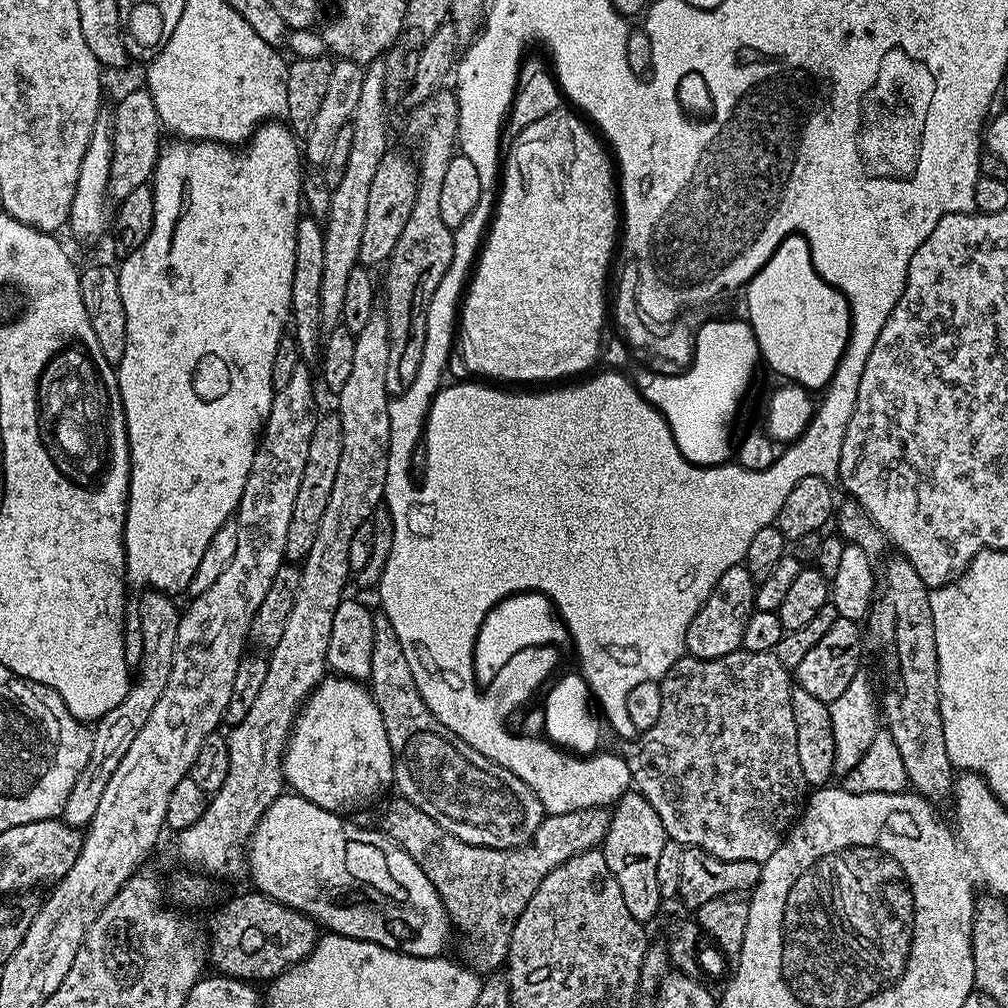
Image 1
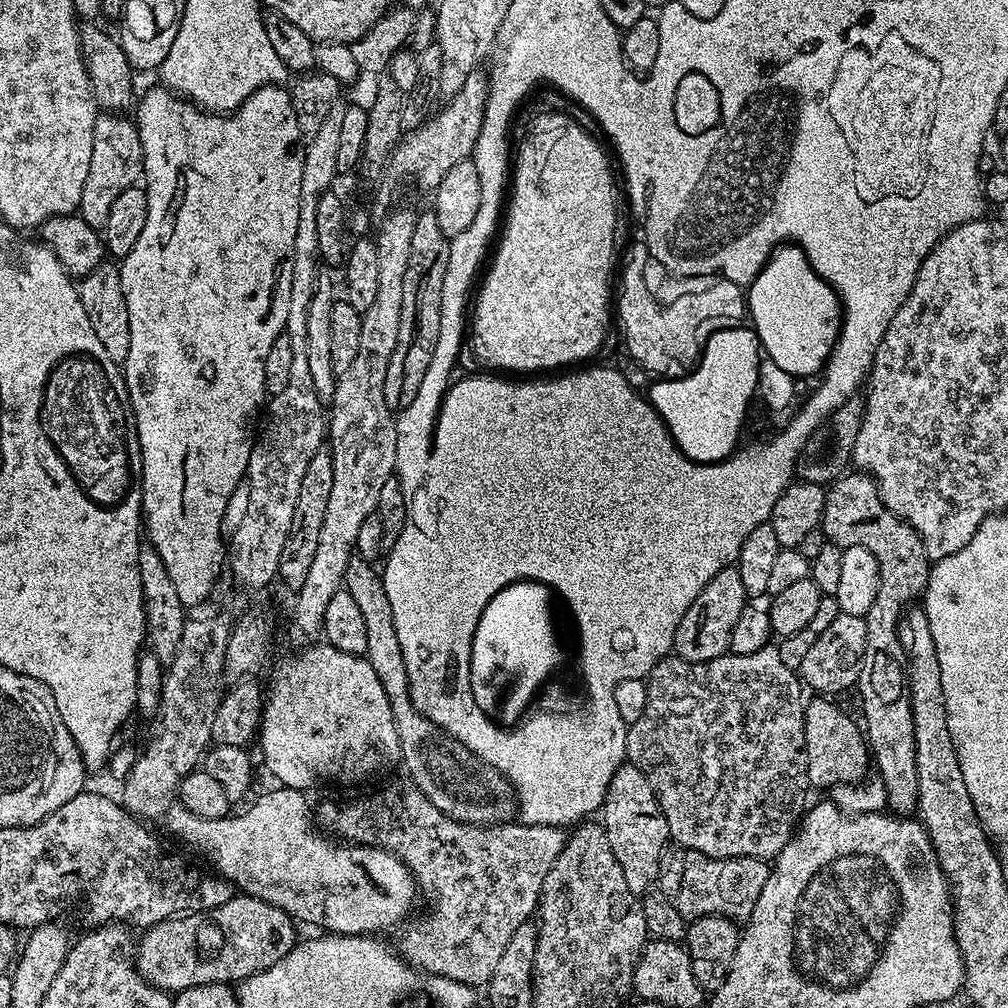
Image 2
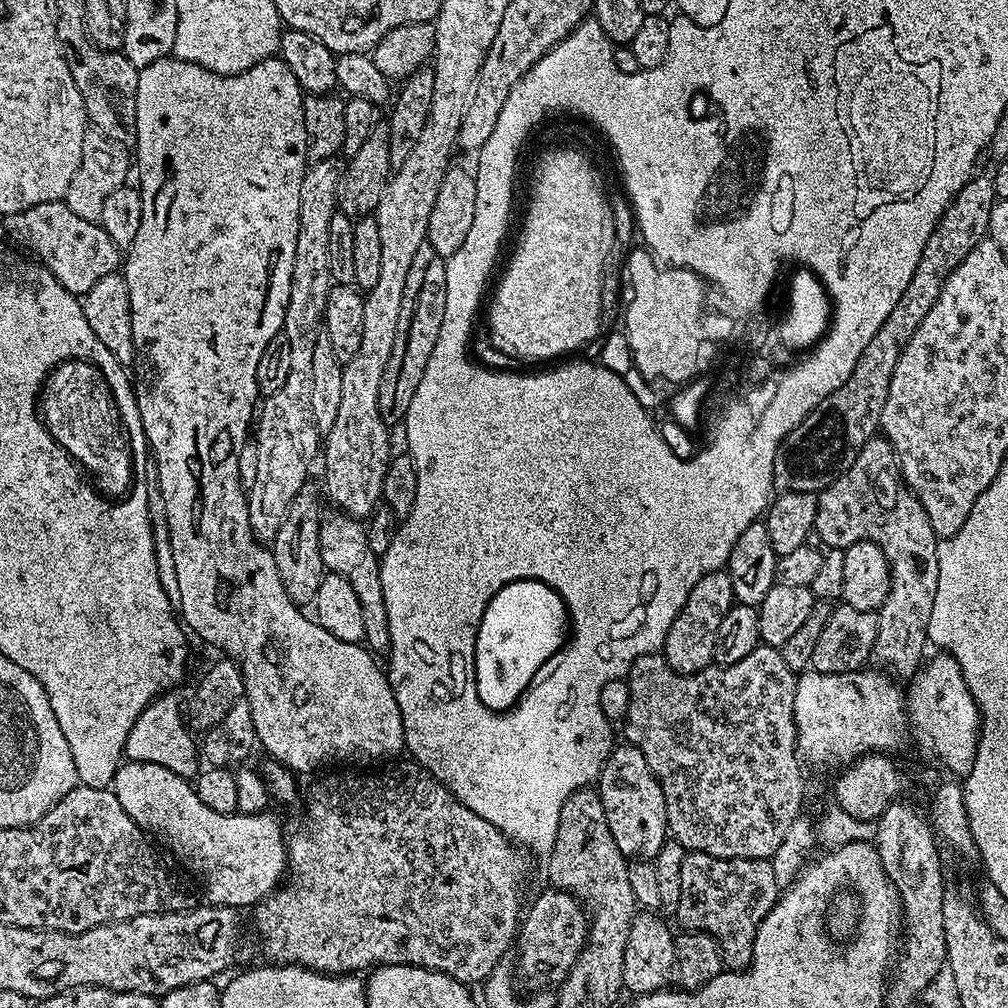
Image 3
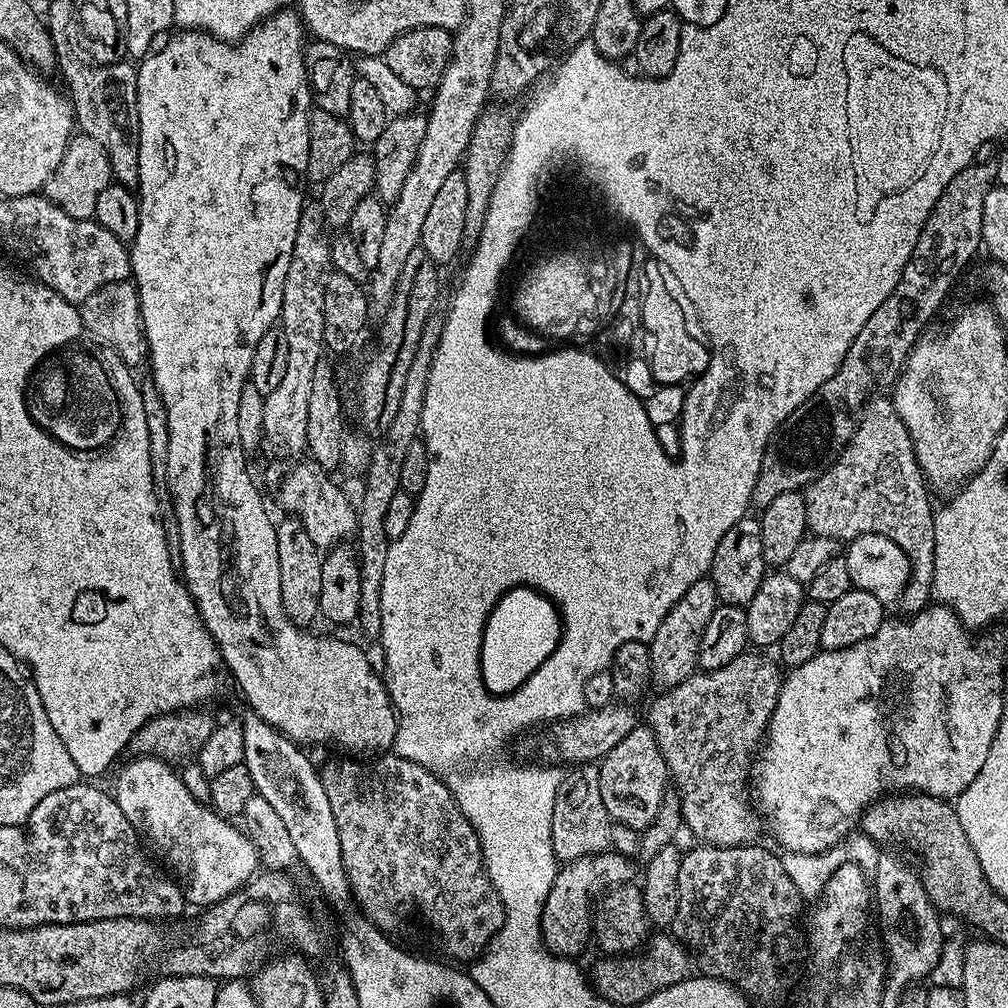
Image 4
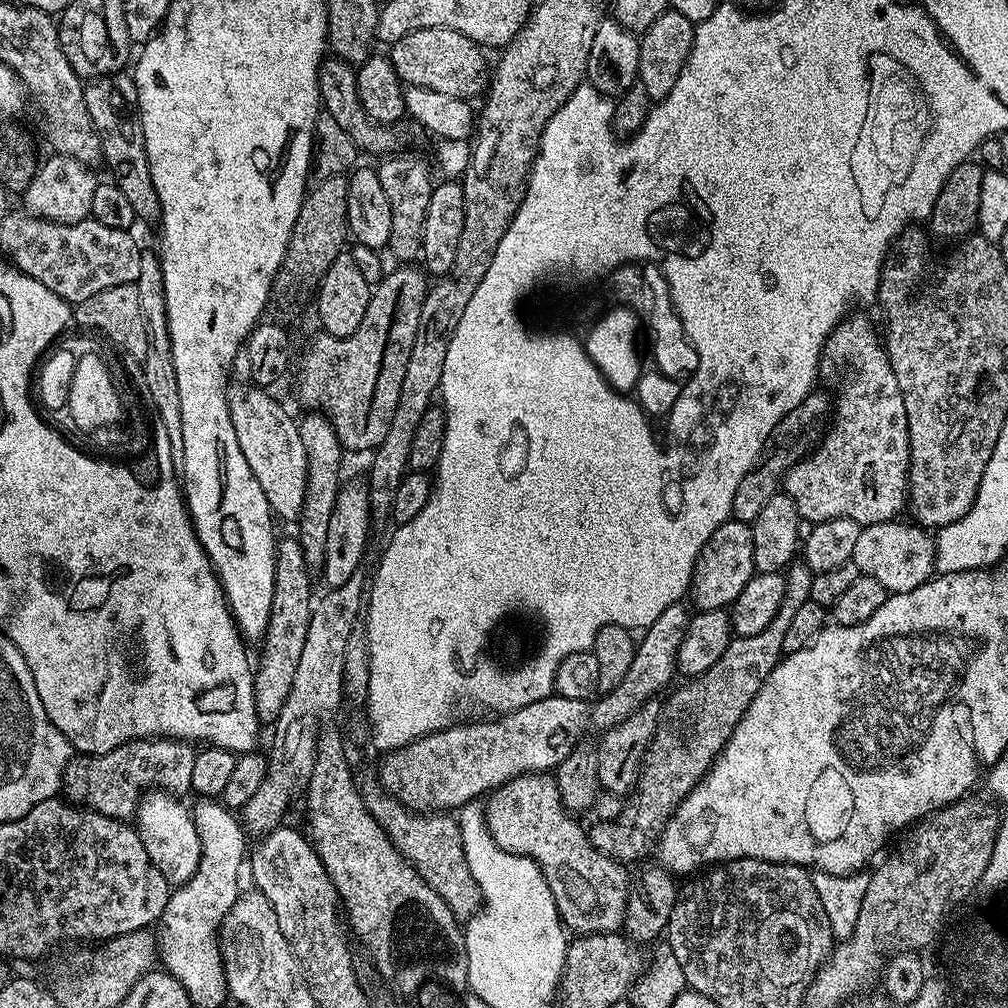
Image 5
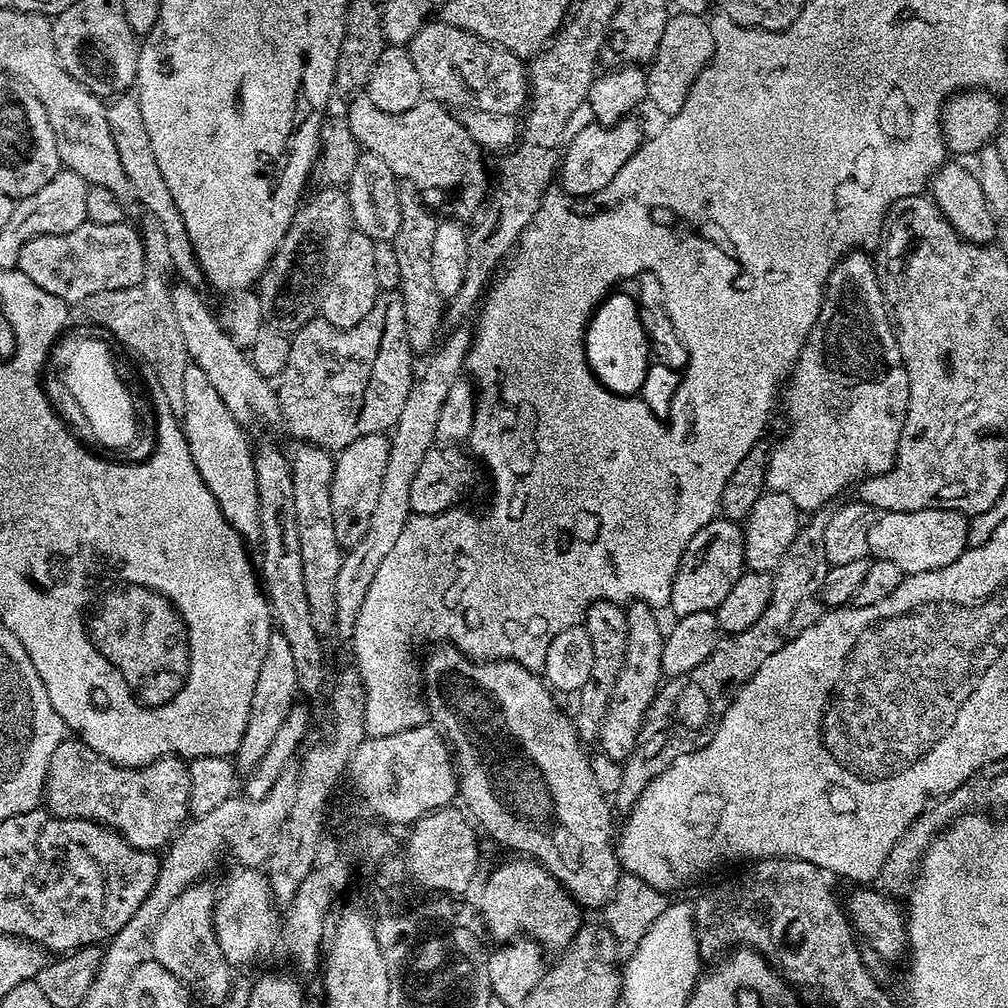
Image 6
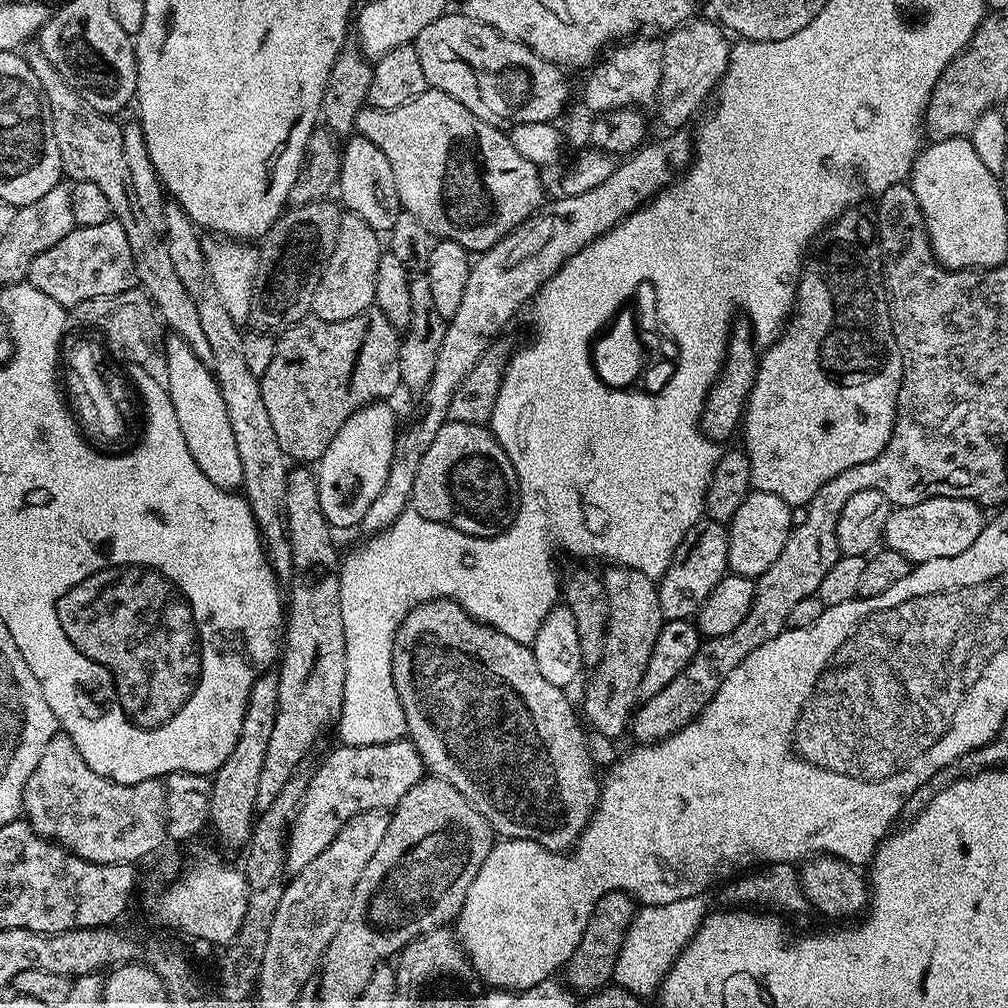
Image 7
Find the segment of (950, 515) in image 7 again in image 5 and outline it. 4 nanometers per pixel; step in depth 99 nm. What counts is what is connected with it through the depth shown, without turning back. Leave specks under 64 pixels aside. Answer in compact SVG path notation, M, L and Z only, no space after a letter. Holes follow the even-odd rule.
M894 519L863 525L851 559L851 563L858 566L862 576L878 578L878 582L882 582L882 586L889 594L909 592L934 576L935 539L915 523L912 523L913 525L900 523L899 519Z

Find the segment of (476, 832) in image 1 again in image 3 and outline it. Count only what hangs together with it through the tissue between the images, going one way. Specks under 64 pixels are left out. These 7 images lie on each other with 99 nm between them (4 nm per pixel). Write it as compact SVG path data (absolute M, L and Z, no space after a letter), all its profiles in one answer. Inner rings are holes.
M347 514L325 515L320 521L320 553L325 569L342 574L358 594L362 605L363 643L373 653L387 653L390 649L390 618L386 618L386 597L382 595L380 560L370 550L368 529L357 517Z

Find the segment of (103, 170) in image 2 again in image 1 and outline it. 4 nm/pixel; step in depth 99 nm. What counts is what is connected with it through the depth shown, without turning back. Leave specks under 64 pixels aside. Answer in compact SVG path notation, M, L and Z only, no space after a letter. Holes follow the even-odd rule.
M147 90L128 92L116 104L116 113L110 116L112 121L112 177L108 183L108 194L113 201L119 202L126 194L138 190L138 186L148 184L152 173L156 171L156 157L160 155L162 125L160 115L154 106L152 96Z

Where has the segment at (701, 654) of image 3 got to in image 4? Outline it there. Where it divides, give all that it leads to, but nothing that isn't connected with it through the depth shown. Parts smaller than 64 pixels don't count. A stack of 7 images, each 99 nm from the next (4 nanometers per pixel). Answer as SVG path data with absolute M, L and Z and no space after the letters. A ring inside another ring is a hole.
M705 578L694 582L694 586L686 590L686 594L673 606L670 614L662 618L662 626L658 626L658 634L654 634L654 638L647 641L648 653L652 659L650 680L653 685L661 684L659 687L667 690L696 675L700 663L698 650L702 642L702 634L706 626L710 626L710 618L717 607L716 584L712 579Z

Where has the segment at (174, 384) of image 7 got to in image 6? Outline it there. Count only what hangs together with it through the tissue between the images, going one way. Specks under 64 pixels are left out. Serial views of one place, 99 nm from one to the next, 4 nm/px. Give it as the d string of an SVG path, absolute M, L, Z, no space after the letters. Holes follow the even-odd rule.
M192 382L186 383L185 402L182 413L182 427L192 461L200 481L208 488L209 494L220 508L225 520L240 533L241 537L257 531L257 494L256 479L250 448L244 441L241 425L226 410L226 402L218 398L214 386L201 383L195 388Z

